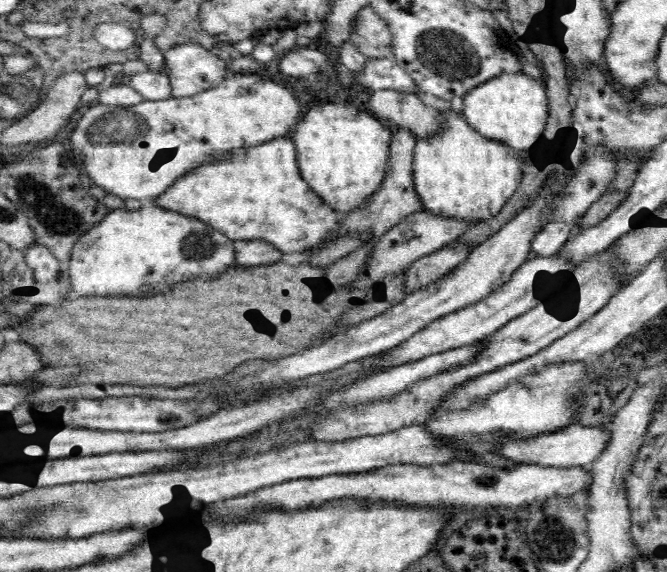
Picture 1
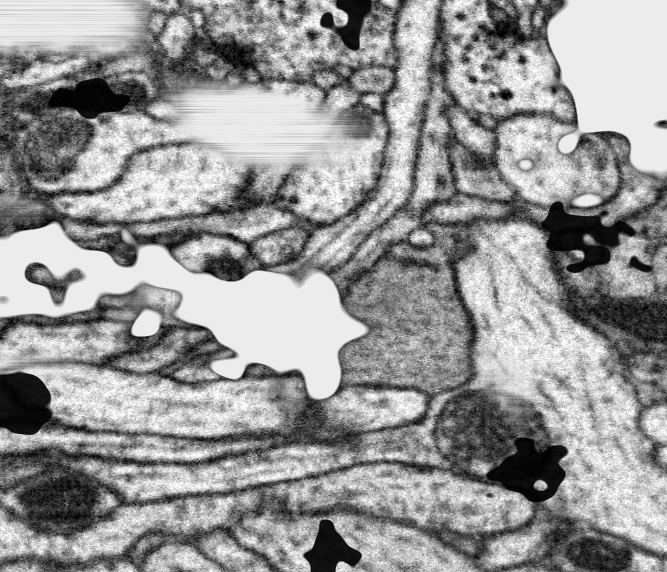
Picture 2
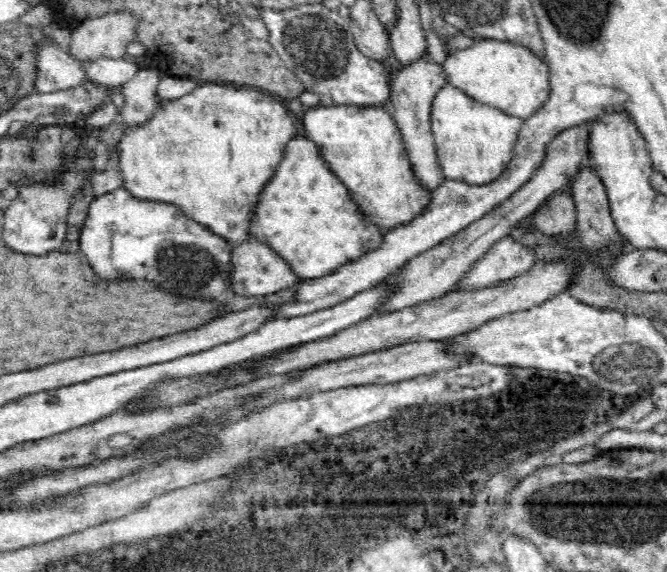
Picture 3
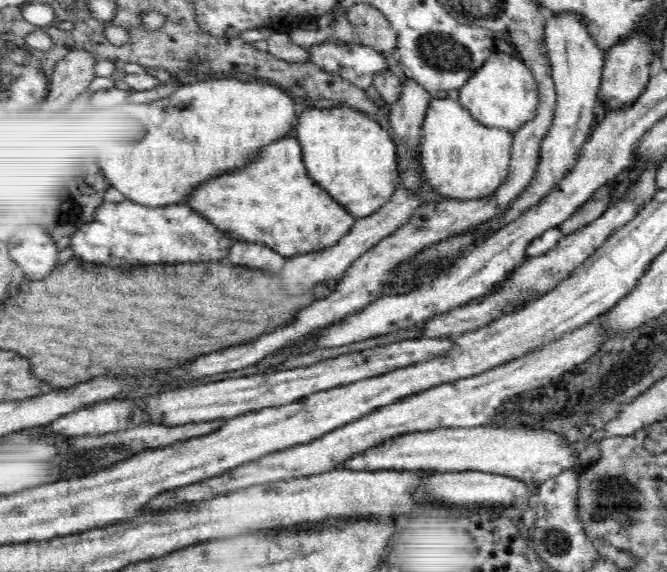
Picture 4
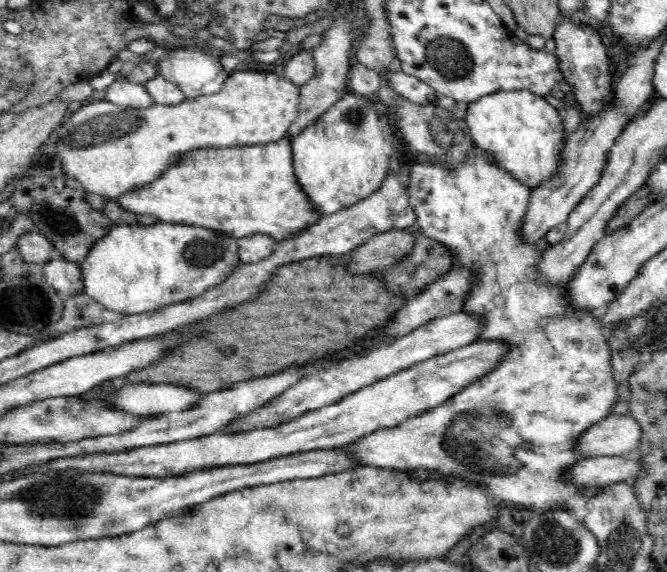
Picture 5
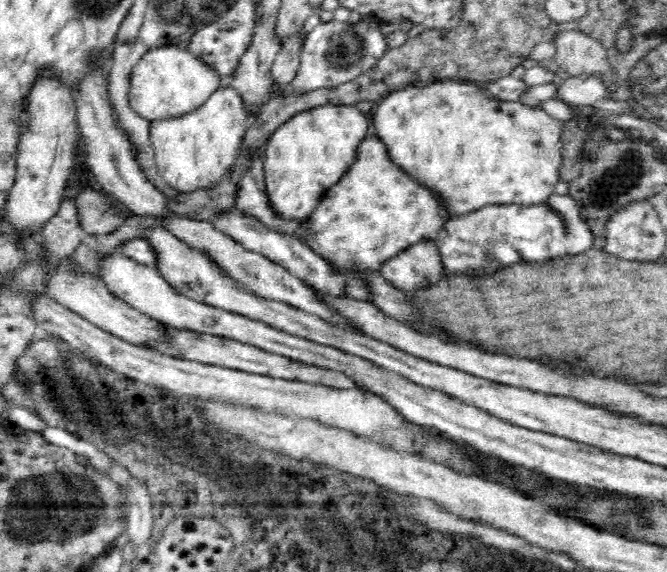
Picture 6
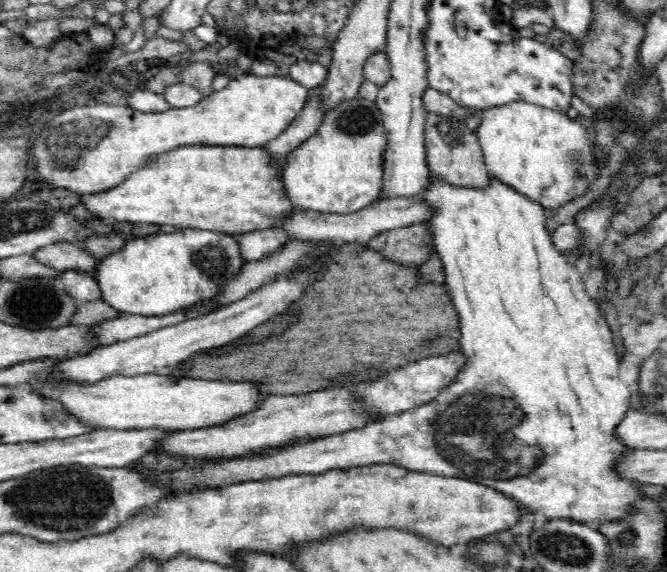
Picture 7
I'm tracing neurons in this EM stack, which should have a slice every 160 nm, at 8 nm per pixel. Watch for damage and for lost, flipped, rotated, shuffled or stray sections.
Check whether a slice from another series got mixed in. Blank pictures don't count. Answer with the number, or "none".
none

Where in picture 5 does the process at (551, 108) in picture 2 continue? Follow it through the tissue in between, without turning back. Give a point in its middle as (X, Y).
(443, 29)

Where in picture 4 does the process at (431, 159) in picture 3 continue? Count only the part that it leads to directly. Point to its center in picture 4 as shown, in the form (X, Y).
(301, 273)

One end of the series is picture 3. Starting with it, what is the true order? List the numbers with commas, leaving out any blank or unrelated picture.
3, 6, 4, 1, 5, 7, 2

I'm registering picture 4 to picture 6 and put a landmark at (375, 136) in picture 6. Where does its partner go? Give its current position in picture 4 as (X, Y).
(291, 136)

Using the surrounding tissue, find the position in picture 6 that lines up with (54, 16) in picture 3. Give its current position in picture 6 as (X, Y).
(612, 16)

